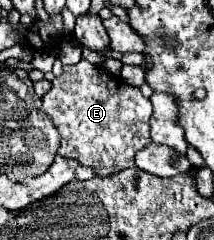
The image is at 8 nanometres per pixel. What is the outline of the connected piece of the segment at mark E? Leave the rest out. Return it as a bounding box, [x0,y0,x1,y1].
[42,60,152,178]

